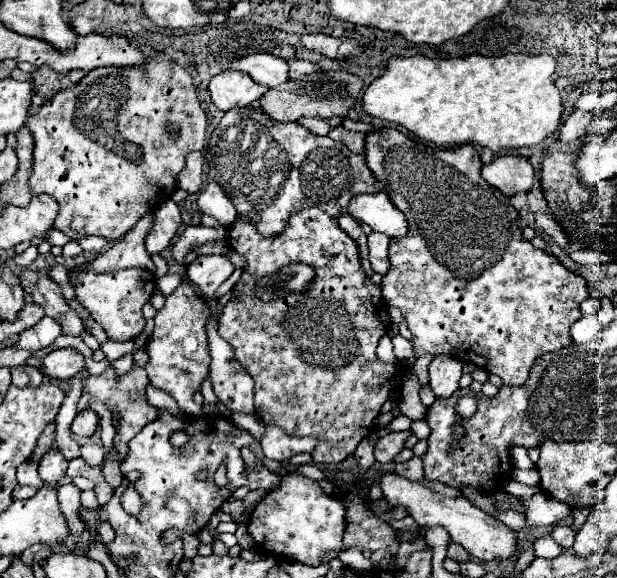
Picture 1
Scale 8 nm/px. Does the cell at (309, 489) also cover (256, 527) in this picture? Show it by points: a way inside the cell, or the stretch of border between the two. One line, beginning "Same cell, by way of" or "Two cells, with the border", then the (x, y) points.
Same cell, by way of (313, 494), (272, 527)

